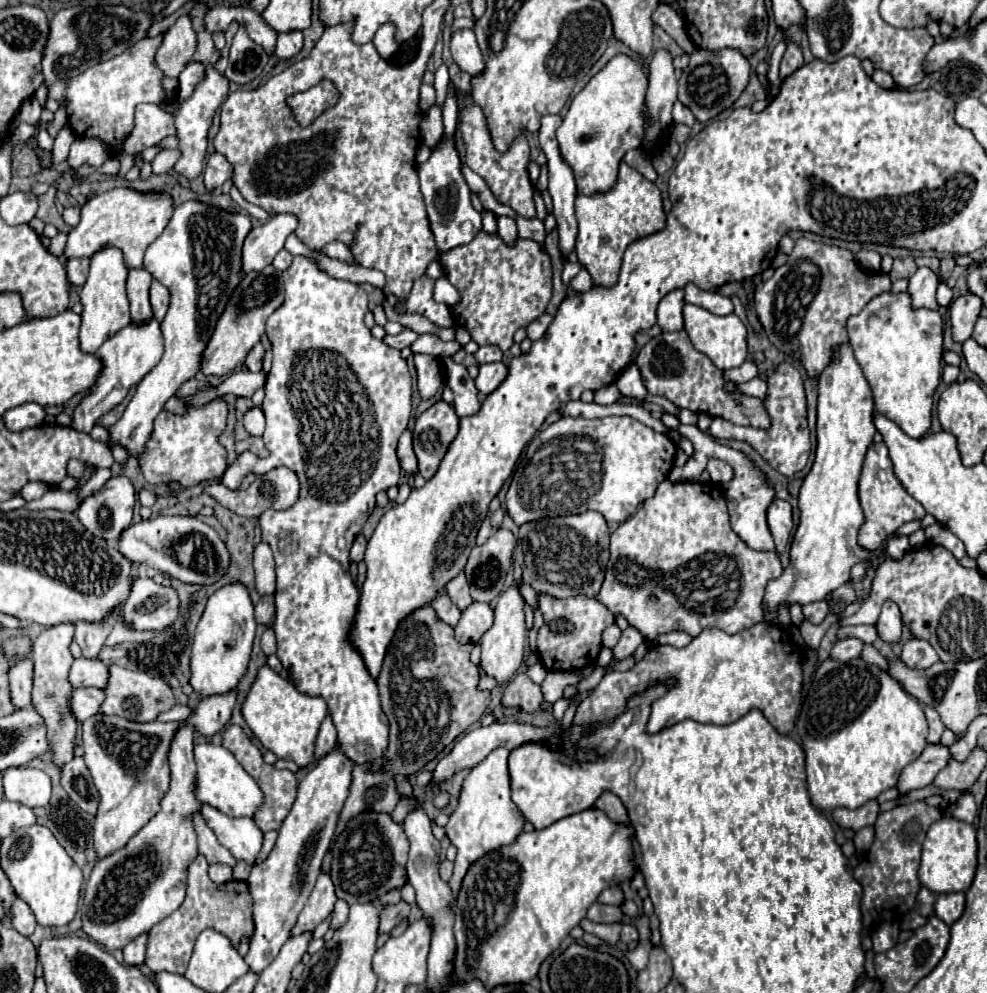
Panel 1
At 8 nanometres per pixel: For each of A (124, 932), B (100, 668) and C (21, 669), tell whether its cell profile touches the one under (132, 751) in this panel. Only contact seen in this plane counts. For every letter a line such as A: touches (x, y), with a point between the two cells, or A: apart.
A: touches (160, 801)
B: apart
C: apart

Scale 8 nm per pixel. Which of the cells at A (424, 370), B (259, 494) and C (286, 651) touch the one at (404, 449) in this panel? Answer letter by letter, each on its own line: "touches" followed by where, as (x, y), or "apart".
A: apart
B: apart
C: touches (396, 449)

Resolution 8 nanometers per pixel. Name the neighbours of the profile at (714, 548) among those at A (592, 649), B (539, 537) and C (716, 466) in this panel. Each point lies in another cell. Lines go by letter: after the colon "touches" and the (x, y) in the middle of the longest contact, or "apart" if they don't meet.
A: touches (605, 606)
B: touches (606, 565)
C: touches (717, 483)

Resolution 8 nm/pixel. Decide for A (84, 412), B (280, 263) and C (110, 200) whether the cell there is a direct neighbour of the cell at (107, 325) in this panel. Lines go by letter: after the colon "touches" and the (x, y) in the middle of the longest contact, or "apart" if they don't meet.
A: touches (111, 336)
B: apart
C: touches (113, 247)

